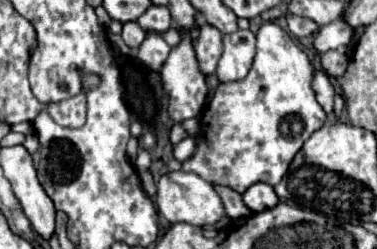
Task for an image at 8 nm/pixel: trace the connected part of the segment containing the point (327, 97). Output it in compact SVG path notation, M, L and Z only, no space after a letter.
M316 70L314 78L312 78L312 90L316 94L318 104L322 106L322 110L326 114L332 114L332 106L334 106L334 86L330 84L326 72Z

